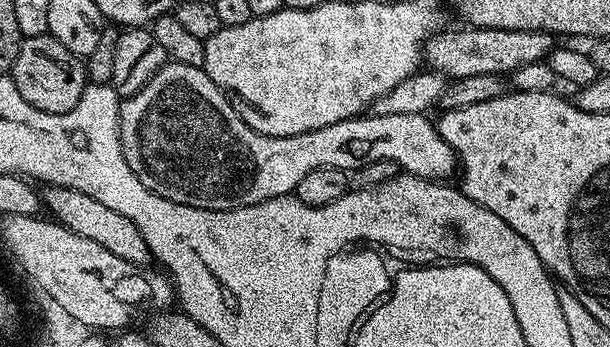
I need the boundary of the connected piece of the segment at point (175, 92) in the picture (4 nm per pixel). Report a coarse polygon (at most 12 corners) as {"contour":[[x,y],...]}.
{"contour":[[203,68],[120,105],[122,154],[170,202],[229,212],[319,168],[457,154],[423,112],[267,136]]}

